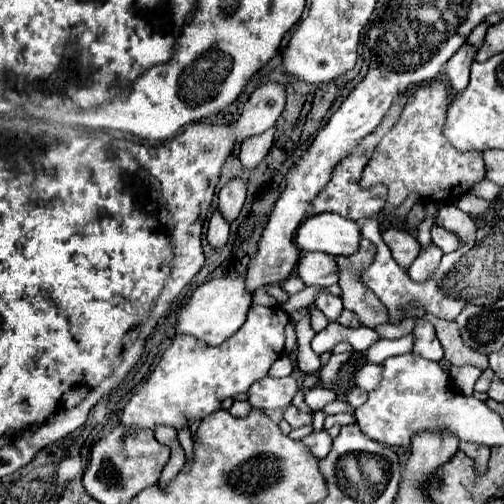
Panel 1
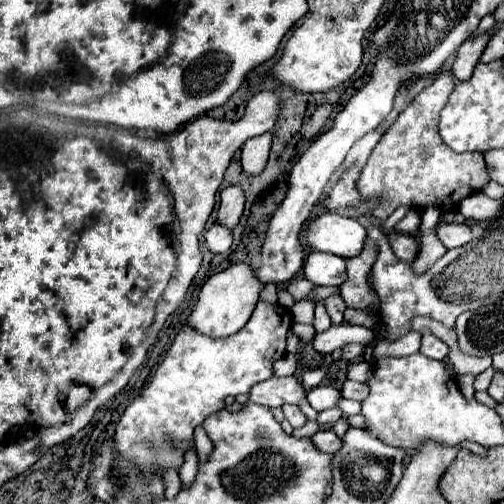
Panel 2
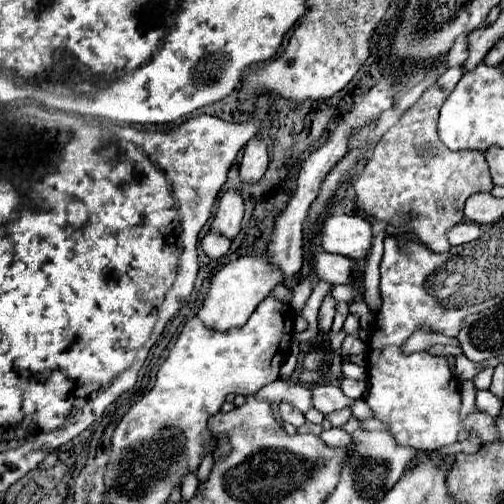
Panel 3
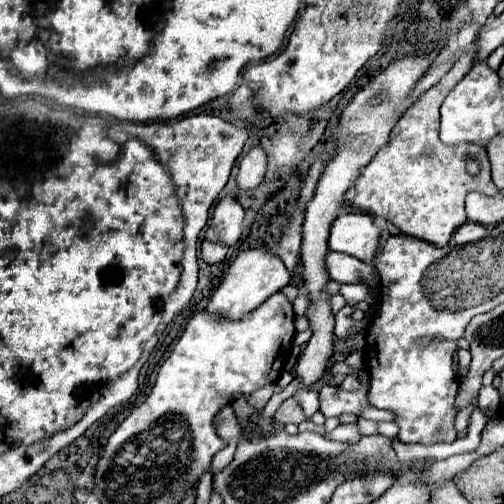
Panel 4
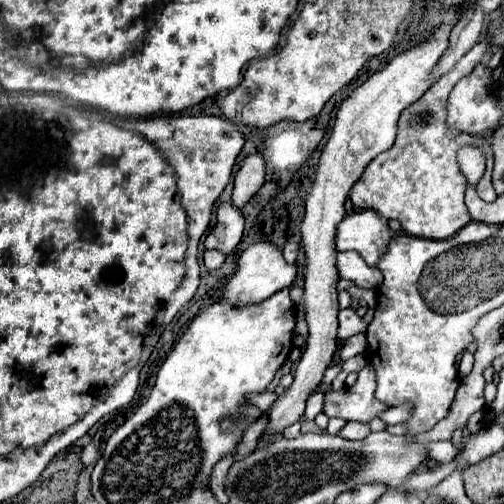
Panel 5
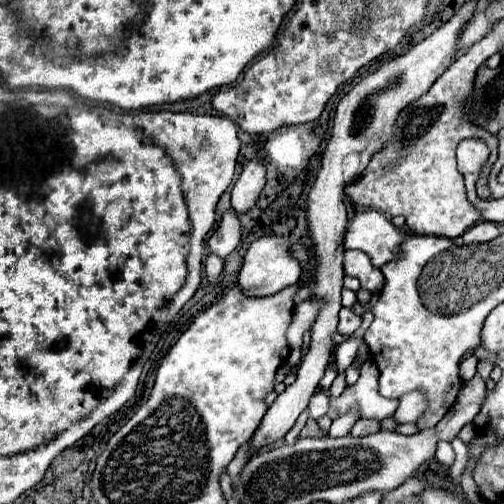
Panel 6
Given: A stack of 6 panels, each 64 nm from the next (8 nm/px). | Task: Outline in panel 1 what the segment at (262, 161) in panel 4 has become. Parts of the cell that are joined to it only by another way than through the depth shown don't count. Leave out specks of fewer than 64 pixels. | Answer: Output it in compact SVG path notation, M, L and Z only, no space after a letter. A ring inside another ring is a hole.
M268 128L268 132L250 136L242 142L238 158L244 164L244 168L256 168L264 160L264 156L272 146L272 138L274 138L274 128Z

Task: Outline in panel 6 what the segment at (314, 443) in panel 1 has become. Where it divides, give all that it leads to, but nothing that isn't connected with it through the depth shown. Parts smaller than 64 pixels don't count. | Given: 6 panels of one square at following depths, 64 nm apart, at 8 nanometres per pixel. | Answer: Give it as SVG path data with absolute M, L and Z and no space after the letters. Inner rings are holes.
M362 418L362 420L358 420L352 426L350 436L370 436L372 432L378 432L378 420L366 420L366 418ZM372 426L374 426L374 430L372 430Z

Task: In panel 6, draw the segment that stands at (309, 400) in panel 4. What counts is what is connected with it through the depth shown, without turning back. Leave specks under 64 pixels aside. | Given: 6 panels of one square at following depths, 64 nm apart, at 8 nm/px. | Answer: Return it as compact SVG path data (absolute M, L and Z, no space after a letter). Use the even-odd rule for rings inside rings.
M318 392L310 398L310 404L308 404L308 412L310 412L310 418L320 418L324 416L328 410L328 396L324 392Z

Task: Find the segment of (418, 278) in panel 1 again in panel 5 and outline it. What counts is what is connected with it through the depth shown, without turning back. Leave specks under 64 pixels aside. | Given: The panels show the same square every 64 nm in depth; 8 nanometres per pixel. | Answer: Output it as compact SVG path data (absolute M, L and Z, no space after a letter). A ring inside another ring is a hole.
M478 42L458 64L446 72L418 102L408 106L398 120L396 142L390 150L378 154L364 170L360 180L350 190L350 200L356 208L374 210L386 220L398 220L402 230L410 236L444 240L454 236L464 224L470 222L468 210L464 206L464 192L468 188L466 176L458 168L458 150L462 146L474 146L484 150L486 172L476 184L482 200L494 200L496 192L490 180L492 174L492 148L490 140L480 140L474 136L448 136L444 126L444 100L456 86L456 82L468 76L484 56L488 56L488 44Z

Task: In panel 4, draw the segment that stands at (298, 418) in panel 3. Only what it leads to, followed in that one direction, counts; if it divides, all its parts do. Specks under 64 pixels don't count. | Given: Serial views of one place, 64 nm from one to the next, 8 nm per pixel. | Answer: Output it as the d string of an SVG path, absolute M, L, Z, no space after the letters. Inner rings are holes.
M288 398L288 400L284 400L284 402L280 404L280 408L276 410L274 420L276 420L276 422L282 422L282 424L288 424L288 422L300 424L300 422L306 420L306 416L304 416L304 412L300 412L300 406L298 406L292 398Z

